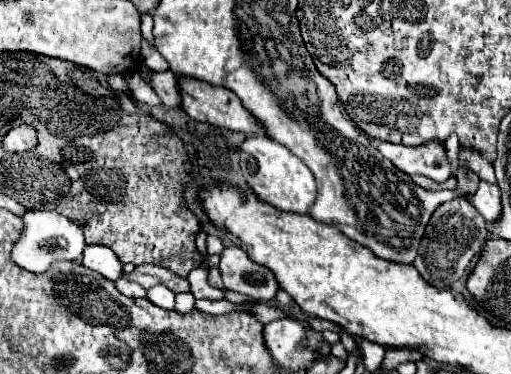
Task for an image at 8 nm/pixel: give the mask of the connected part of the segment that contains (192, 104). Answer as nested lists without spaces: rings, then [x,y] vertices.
[[[181,77],[179,85],[183,89],[183,111],[191,119],[201,121],[201,123],[211,123],[211,125],[223,127],[227,131],[241,131],[245,135],[267,135],[265,127],[241,105],[239,97],[233,91],[229,91],[225,87],[213,87],[209,83],[203,83],[197,79],[187,79],[187,77]]]

